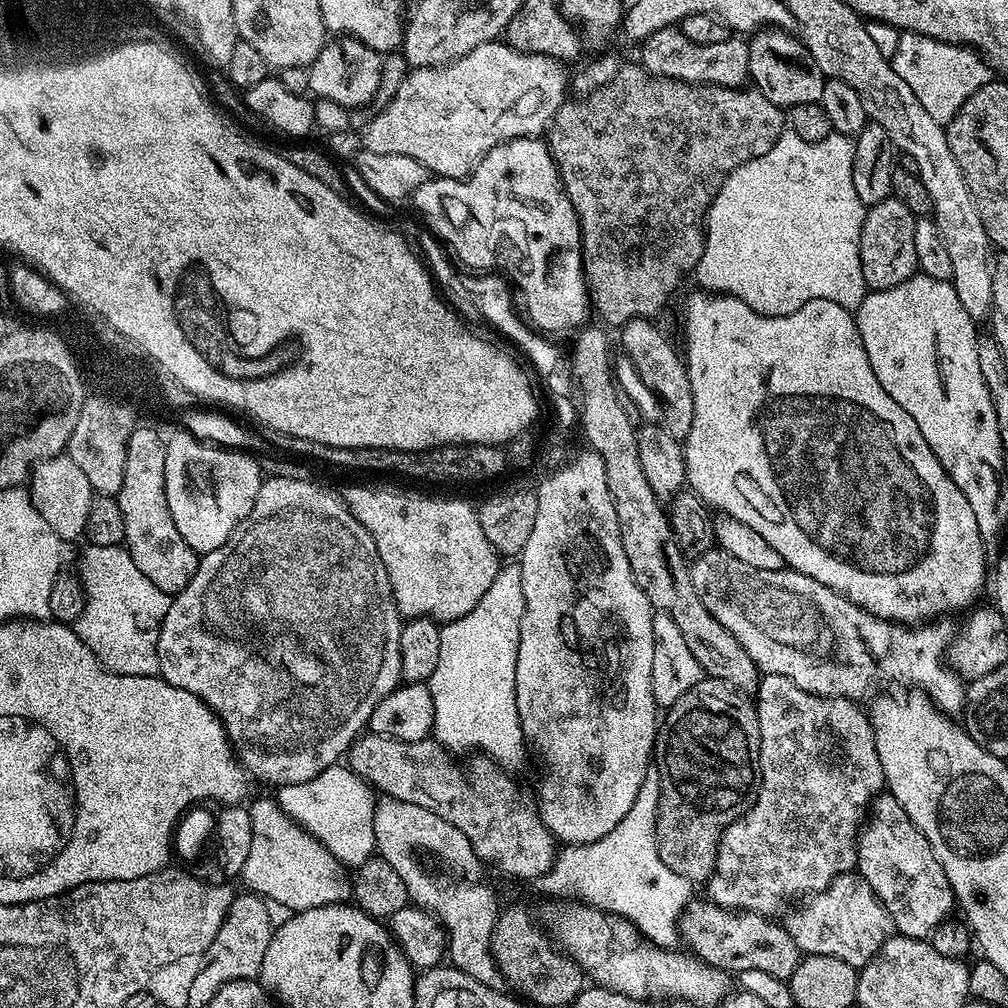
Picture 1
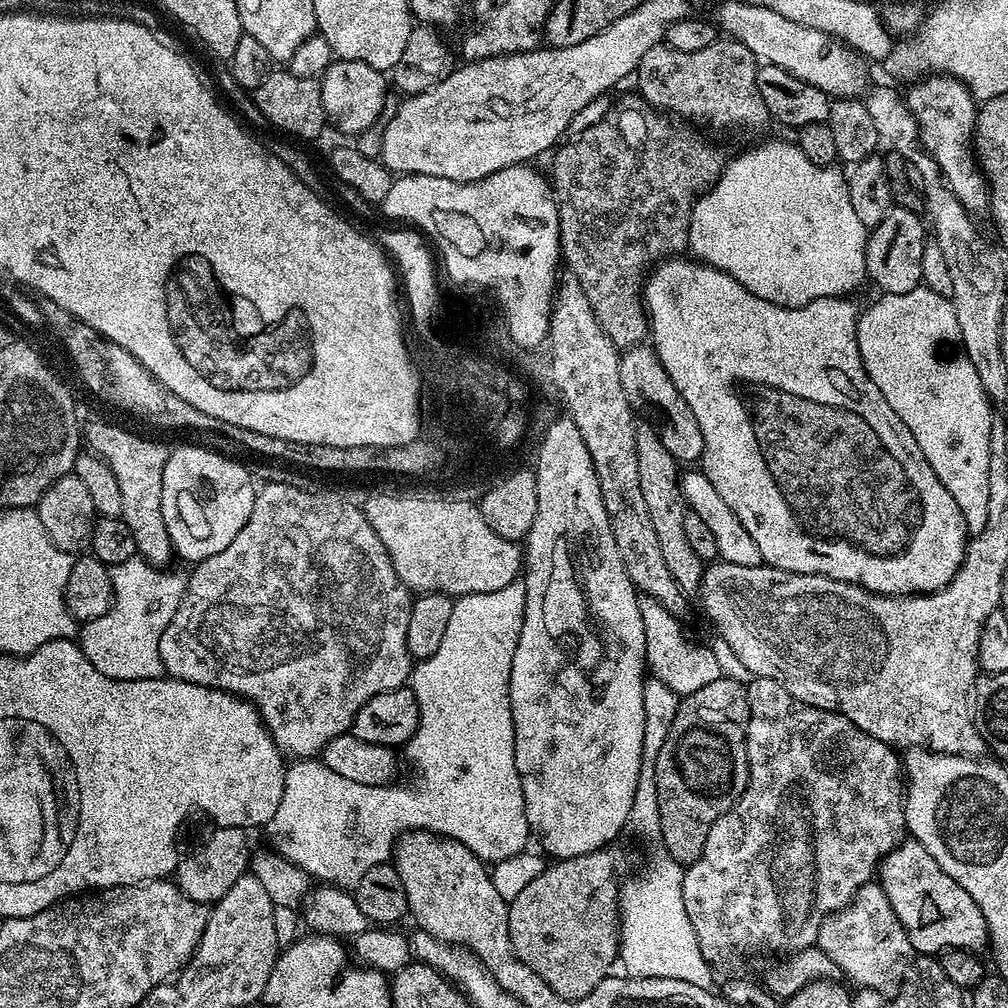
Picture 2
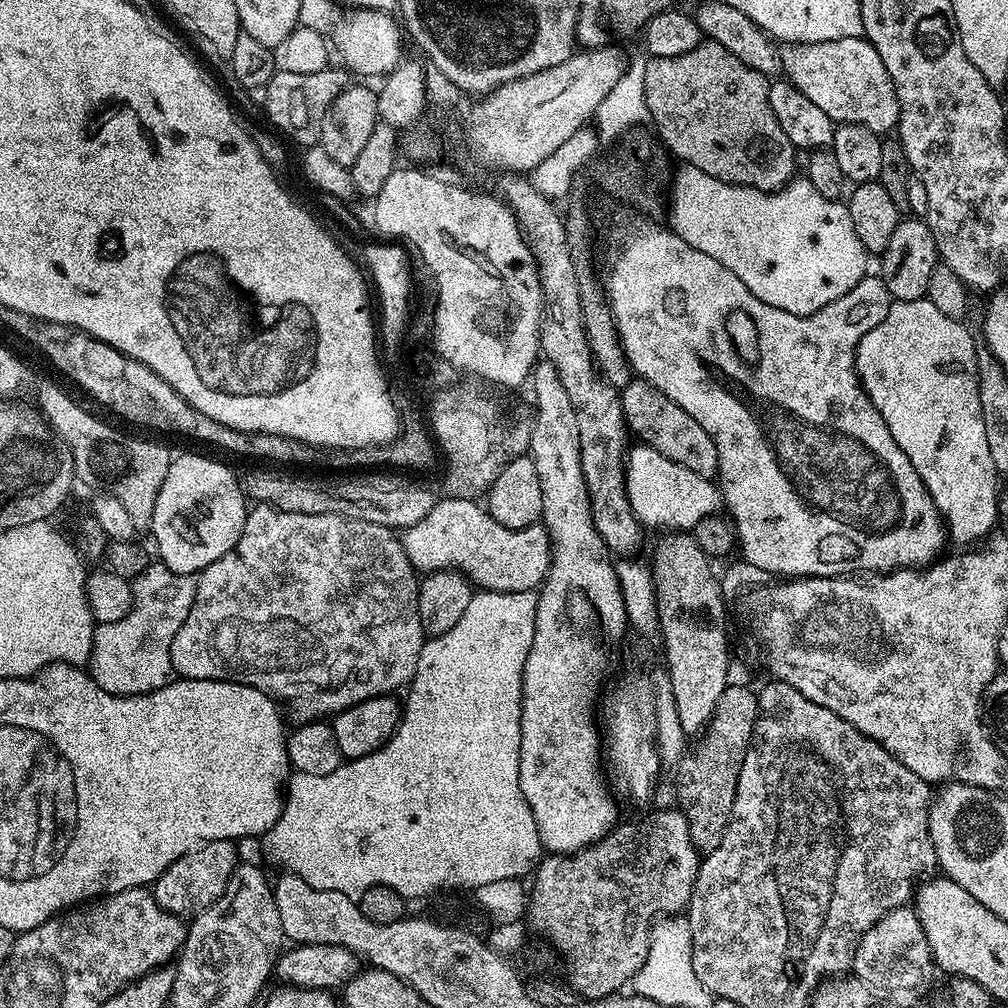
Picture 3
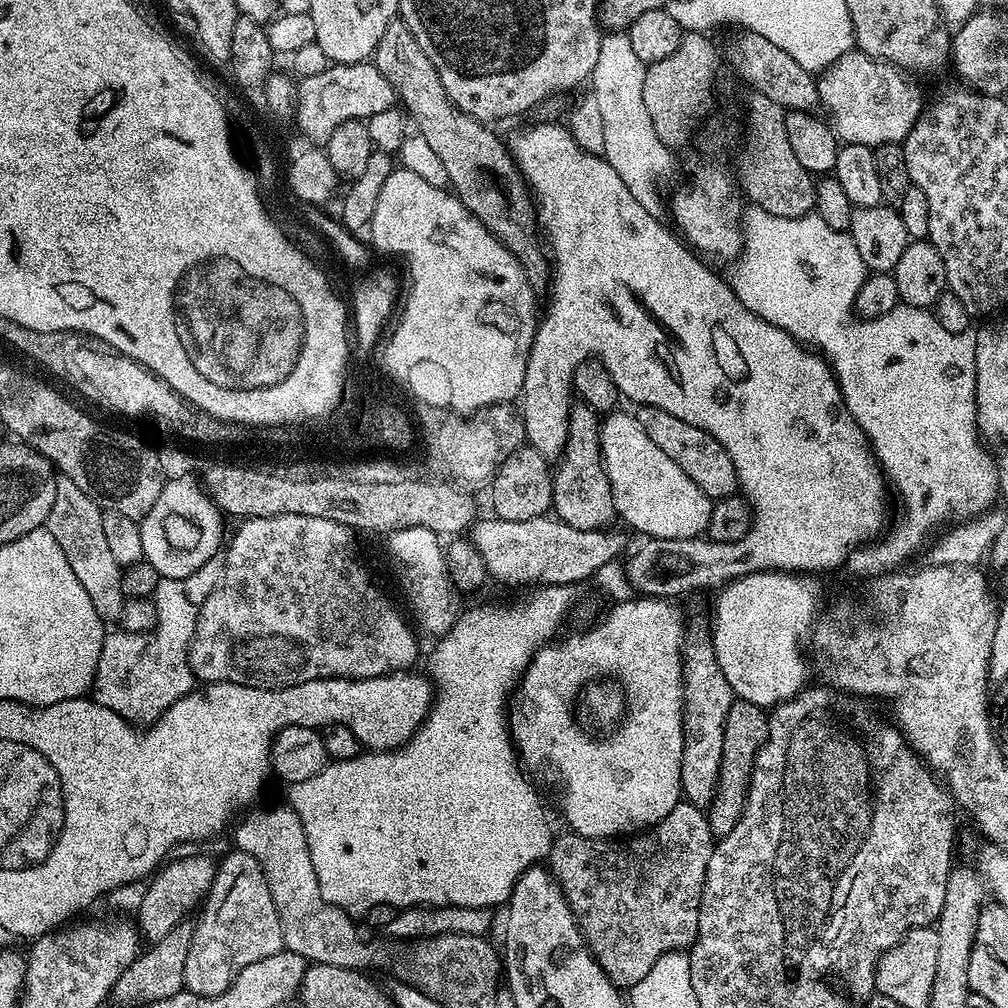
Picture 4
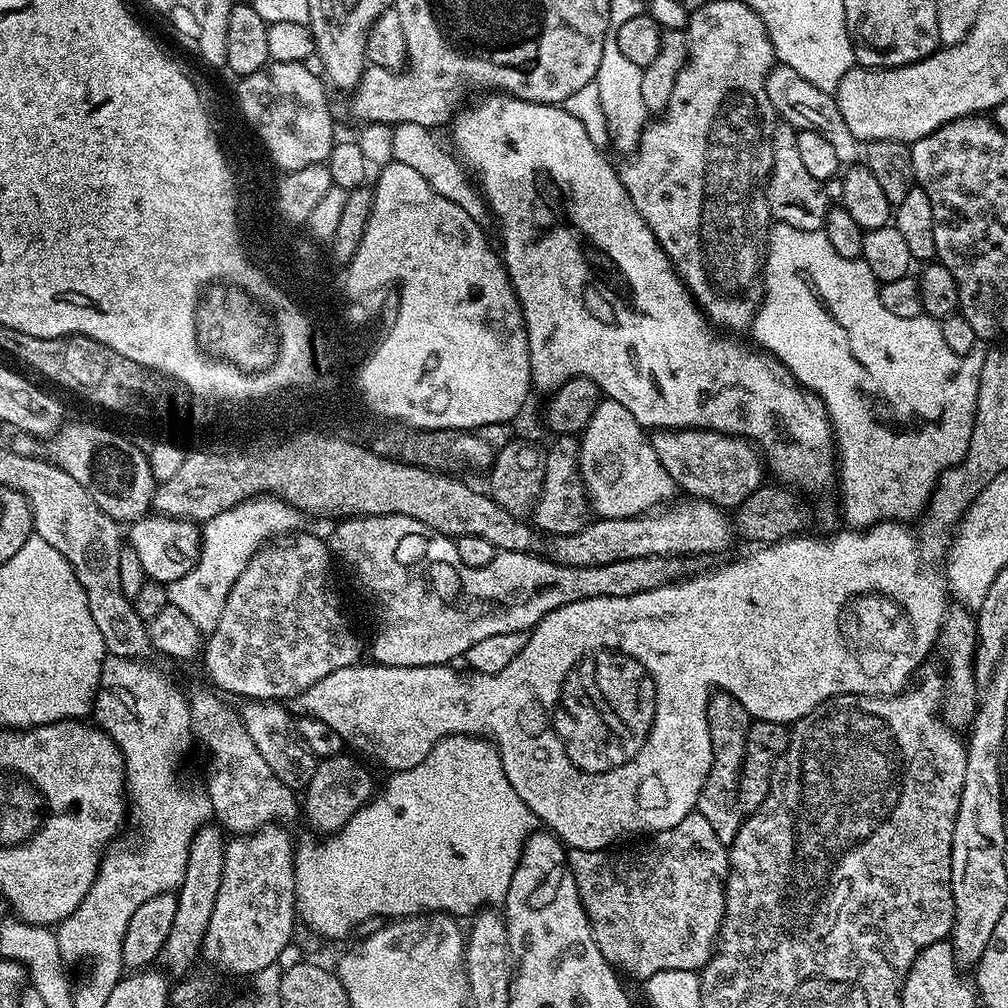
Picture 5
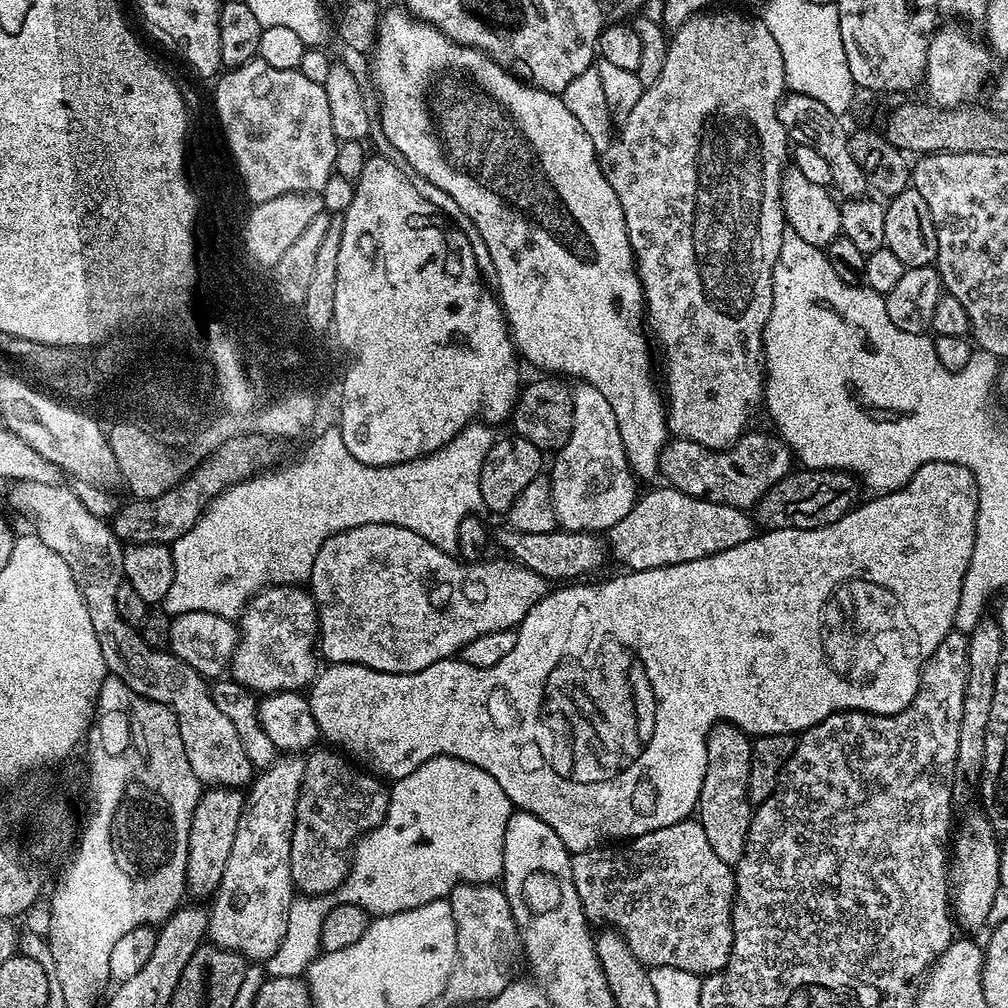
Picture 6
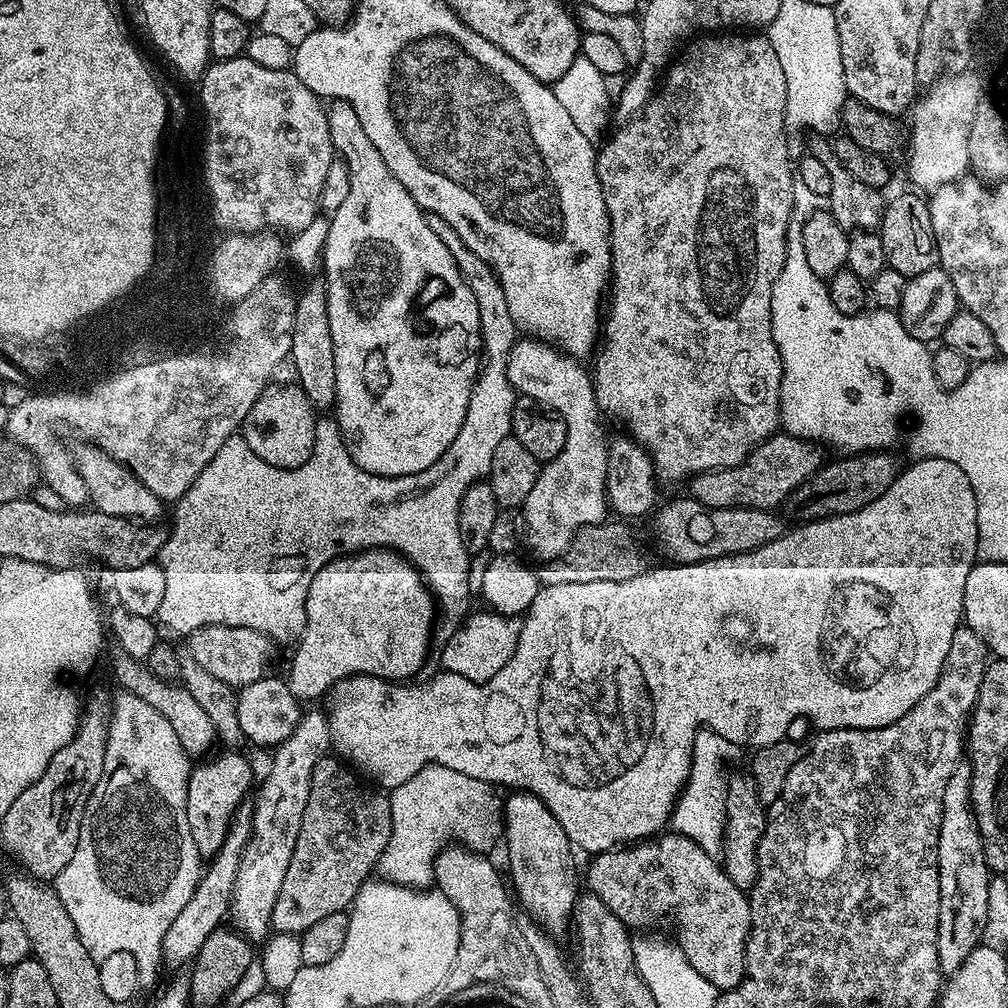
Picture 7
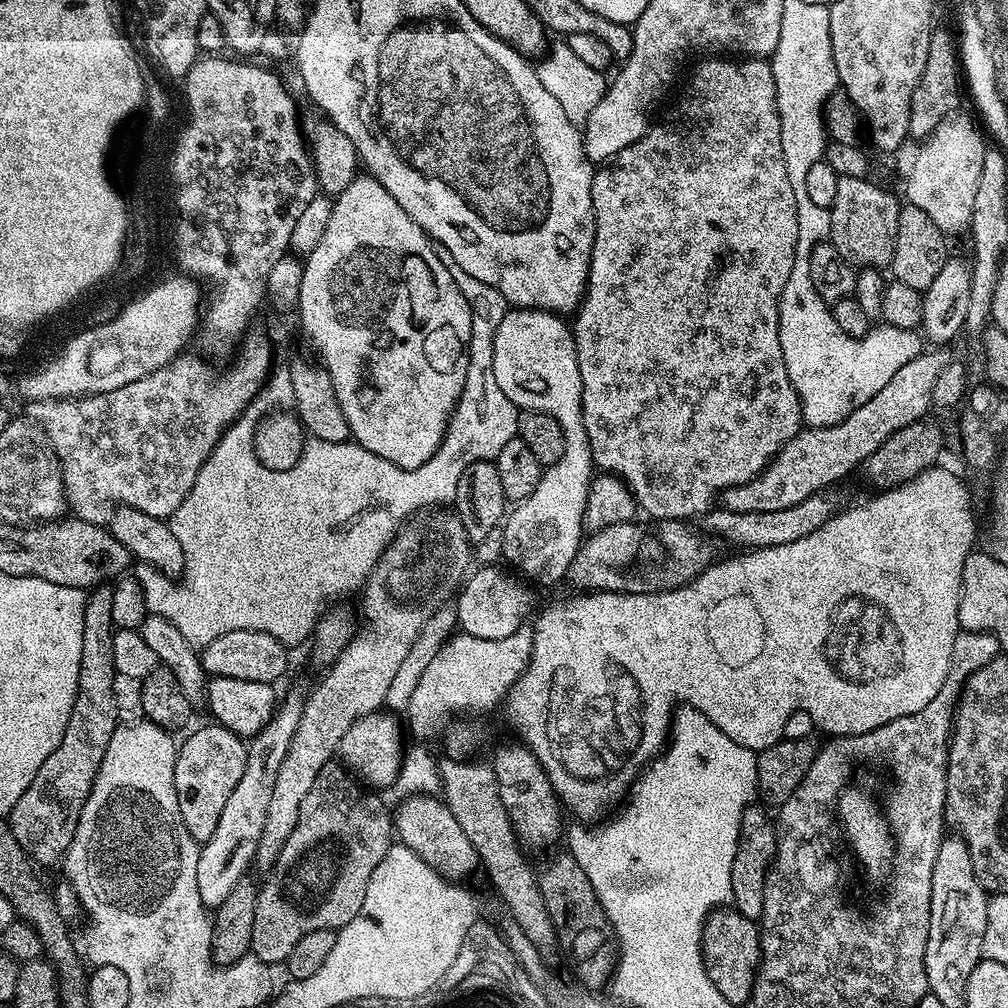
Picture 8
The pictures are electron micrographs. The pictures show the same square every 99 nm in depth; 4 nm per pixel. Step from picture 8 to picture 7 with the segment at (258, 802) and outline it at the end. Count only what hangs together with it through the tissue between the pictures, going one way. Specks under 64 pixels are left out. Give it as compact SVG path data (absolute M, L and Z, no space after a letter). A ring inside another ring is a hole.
M245 800L236 808L235 814L232 816L230 830L227 832L226 840L222 847L218 850L218 854L212 856L207 863L206 869L201 873L199 883L196 884L194 894L190 896L189 902L183 906L181 913L170 924L170 929L166 930L166 936L163 938L163 946L161 948L162 960L165 965L168 964L184 964L187 965L195 958L202 943L206 942L206 938L214 932L216 928L221 927L225 921L231 907L231 898L233 892L234 880L237 877L238 866L240 865L241 854L244 853L245 846L248 845L249 838L252 836L253 826L253 803Z

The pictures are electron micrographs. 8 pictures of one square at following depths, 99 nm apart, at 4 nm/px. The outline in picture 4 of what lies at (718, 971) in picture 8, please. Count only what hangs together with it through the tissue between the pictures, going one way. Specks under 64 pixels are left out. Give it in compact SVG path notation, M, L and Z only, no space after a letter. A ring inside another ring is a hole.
M681 802L651 832L652 836L640 834L616 843L608 838L591 840L589 836L579 836L568 830L565 836L557 835L553 839L552 849L546 857L547 867L560 883L566 902L572 907L572 914L580 925L584 943L604 973L621 990L631 990L635 984L642 982L658 958L677 950L691 949L698 934L704 879L714 847L714 837L705 809Z

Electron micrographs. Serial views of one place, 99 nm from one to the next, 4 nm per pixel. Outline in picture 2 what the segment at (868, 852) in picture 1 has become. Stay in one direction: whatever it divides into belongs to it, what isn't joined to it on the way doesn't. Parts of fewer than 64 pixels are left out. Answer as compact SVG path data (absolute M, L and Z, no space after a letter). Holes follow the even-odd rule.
M901 839L895 848L891 848L878 869L880 888L890 898L898 922L906 930L912 943L913 953L933 952L939 954L950 948L977 950L989 943L986 918L980 916L978 902L934 862L934 858L917 840Z

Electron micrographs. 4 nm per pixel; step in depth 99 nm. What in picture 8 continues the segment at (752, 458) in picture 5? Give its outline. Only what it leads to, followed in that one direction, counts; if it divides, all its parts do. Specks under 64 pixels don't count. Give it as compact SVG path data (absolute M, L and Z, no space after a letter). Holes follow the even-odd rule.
M936 346L931 350L933 352L921 350L917 356L910 358L910 362L906 362L906 366L902 366L898 374L894 374L894 378L890 378L890 382L886 382L886 386L882 386L882 390L878 390L874 398L870 398L870 402L866 402L858 410L851 412L842 422L825 428L801 427L800 432L794 434L794 438L790 438L790 442L786 442L782 450L778 450L776 457L753 480L738 486L730 486L720 493L719 503L732 512L742 514L762 510L786 510L786 506L798 506L798 502L810 498L810 494L839 485L839 480L843 476L850 475L855 468L857 471L863 465L864 460L874 454L874 450L883 446L886 438L902 430L902 426L910 426L914 421L923 420L929 415L928 408L933 407L934 378L938 378L938 374L942 374L942 370L950 362L950 356L944 353L947 351L943 347Z

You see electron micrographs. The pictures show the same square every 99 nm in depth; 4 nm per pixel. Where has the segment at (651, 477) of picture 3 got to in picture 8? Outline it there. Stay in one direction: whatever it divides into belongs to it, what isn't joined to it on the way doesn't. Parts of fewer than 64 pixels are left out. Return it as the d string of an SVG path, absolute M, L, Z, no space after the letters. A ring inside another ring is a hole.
M512 308L498 322L498 330L494 334L494 379L497 380L502 394L510 398L517 408L530 412L550 414L562 426L564 435L564 449L562 458L558 462L547 465L540 473L538 486L534 486L534 494L519 501L516 508L507 513L503 521L504 560L512 563L521 577L529 576L532 580L541 580L544 584L556 584L568 574L568 563L574 558L585 535L585 514L588 492L592 488L594 479L594 465L590 438L586 438L586 426L582 422L580 413L580 399L582 398L582 374L578 374L578 358L576 357L576 343L572 337L569 321L563 315L555 312L543 312L541 308Z

